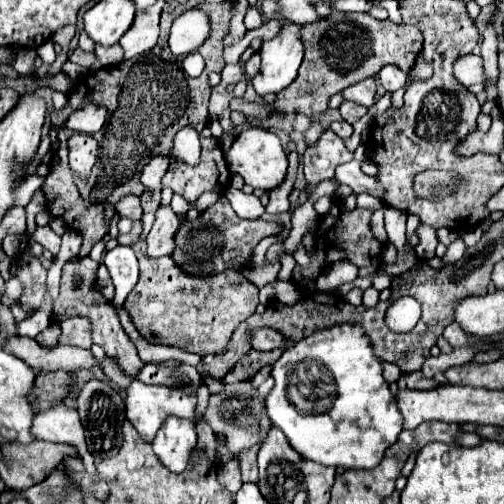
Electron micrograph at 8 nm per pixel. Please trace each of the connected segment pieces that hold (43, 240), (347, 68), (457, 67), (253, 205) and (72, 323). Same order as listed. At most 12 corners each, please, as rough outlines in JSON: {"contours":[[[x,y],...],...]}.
{"contours":[[[50,226],[32,234],[53,255],[60,249],[61,237]],[[338,12],[302,28],[296,80],[244,116],[318,118],[330,96],[386,64],[410,72],[414,26]],[[466,54],[454,64],[454,76],[464,84],[486,80],[482,58]],[[230,188],[226,198],[240,218],[260,218],[265,207],[254,194]],[[68,318],[60,324],[60,344],[90,350],[88,318]]]}

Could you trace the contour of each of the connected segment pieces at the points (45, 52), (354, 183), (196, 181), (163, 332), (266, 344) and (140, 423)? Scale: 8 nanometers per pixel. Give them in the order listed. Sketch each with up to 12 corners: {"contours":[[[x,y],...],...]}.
{"contours":[[[48,40],[38,46],[42,62],[52,64],[56,60],[54,44]],[[361,156],[336,166],[336,180],[348,184],[356,194],[370,194],[382,200],[378,184],[361,170]],[[200,134],[200,164],[162,182],[186,202],[230,184],[216,138]],[[132,250],[126,298],[146,342],[222,352],[256,312],[242,274],[188,276]],[[272,328],[250,332],[254,350],[290,348],[294,342],[282,340]],[[134,380],[126,418],[152,442],[168,416],[198,424],[196,394]]]}

